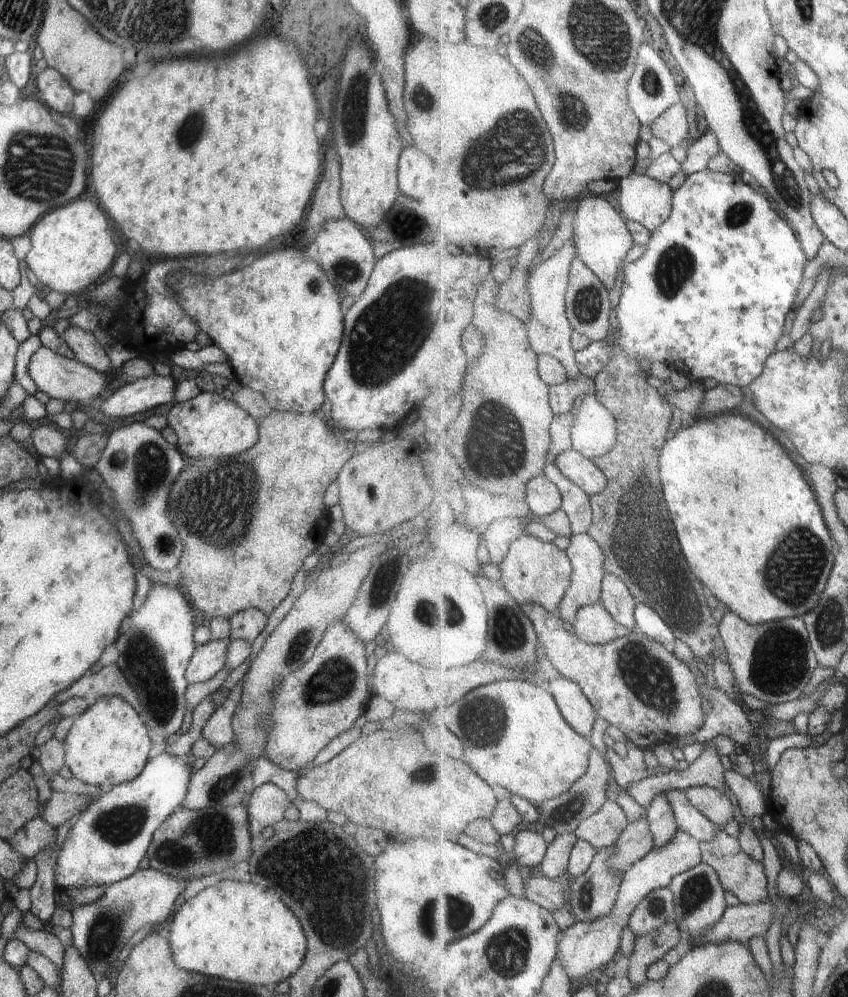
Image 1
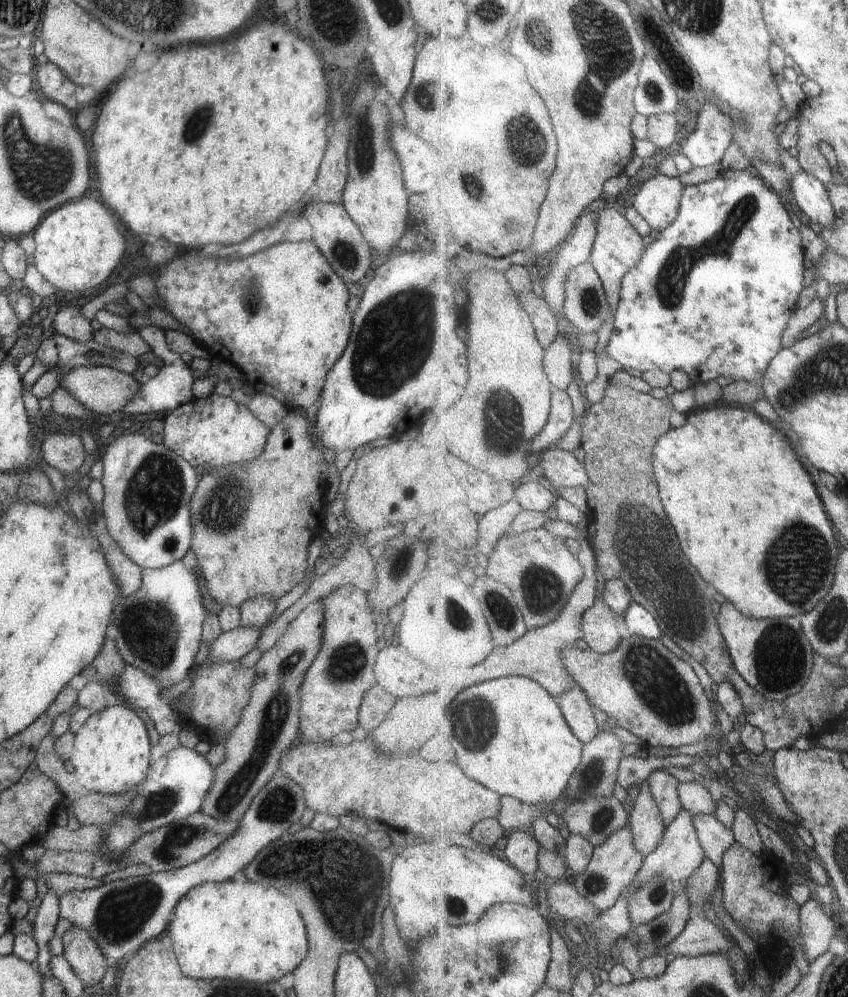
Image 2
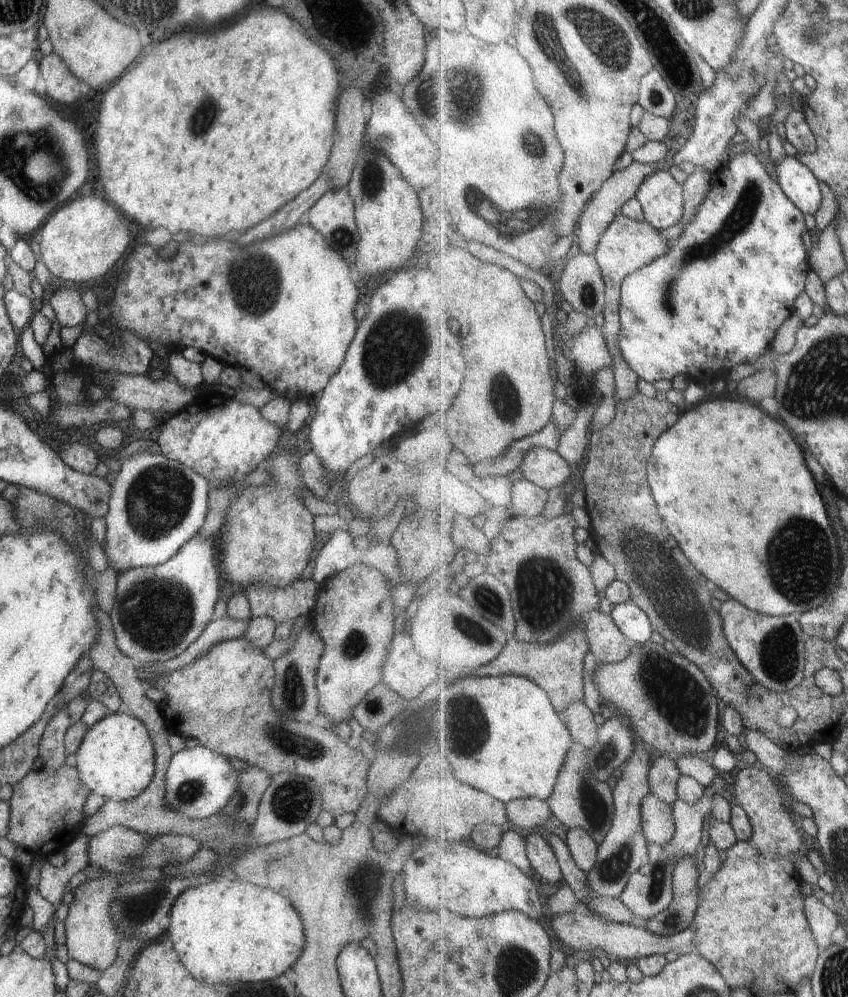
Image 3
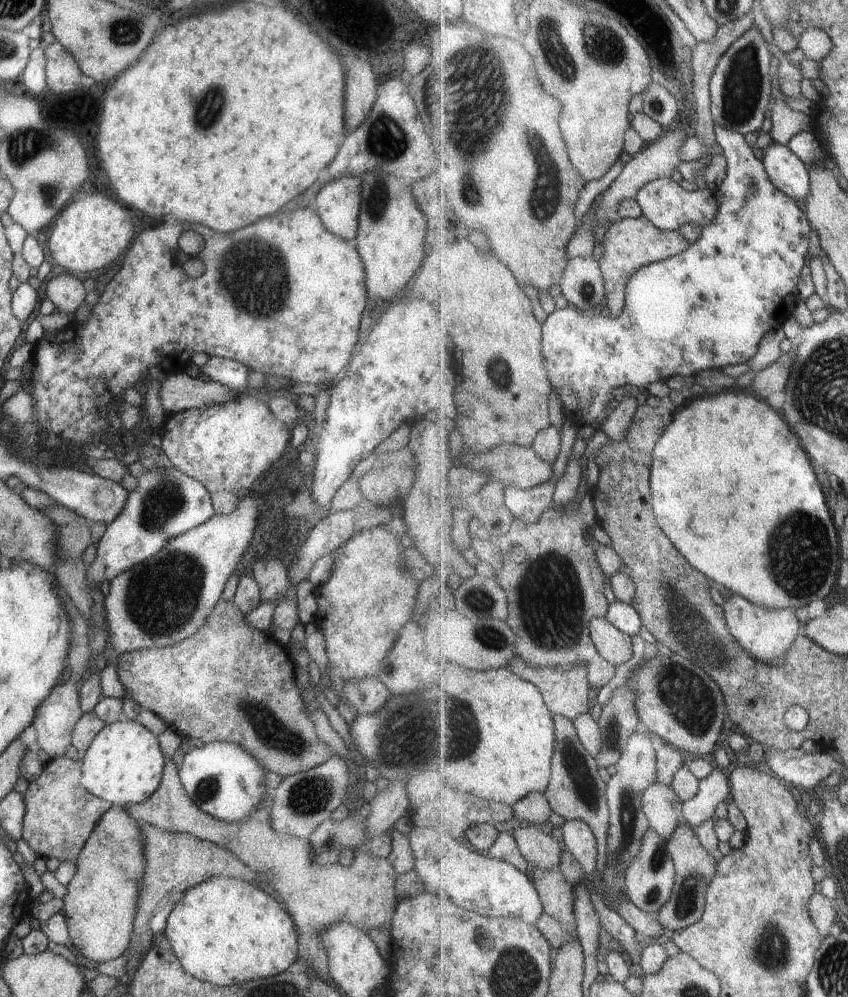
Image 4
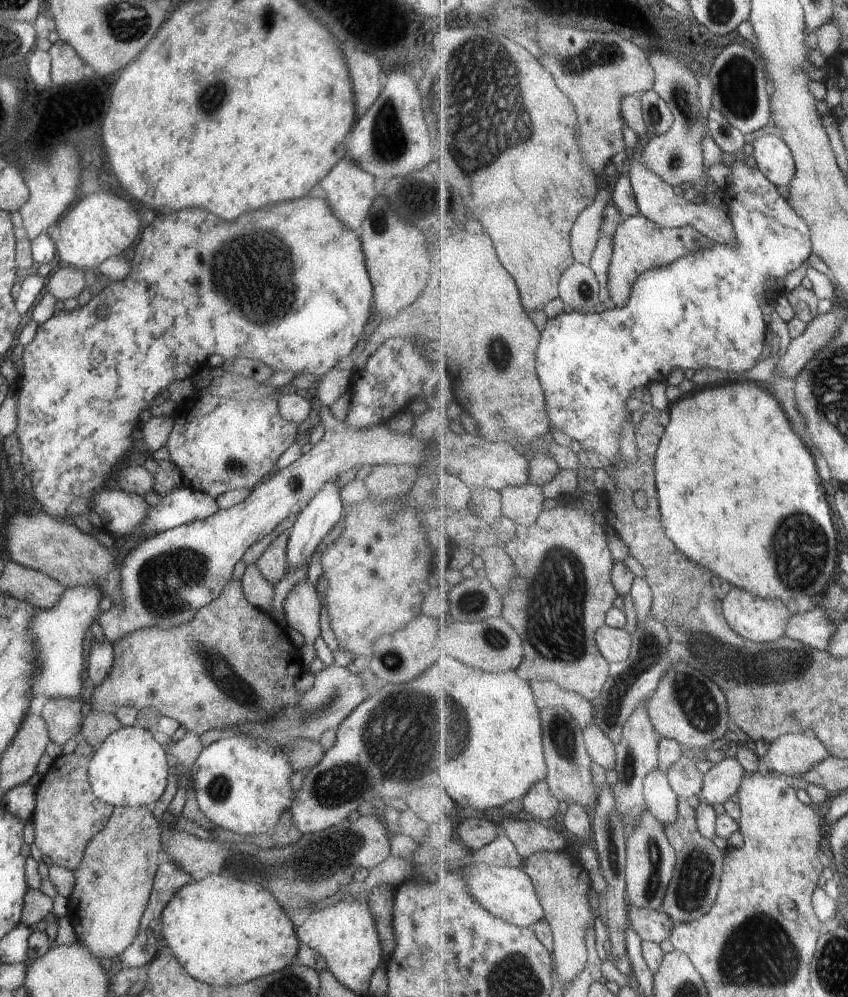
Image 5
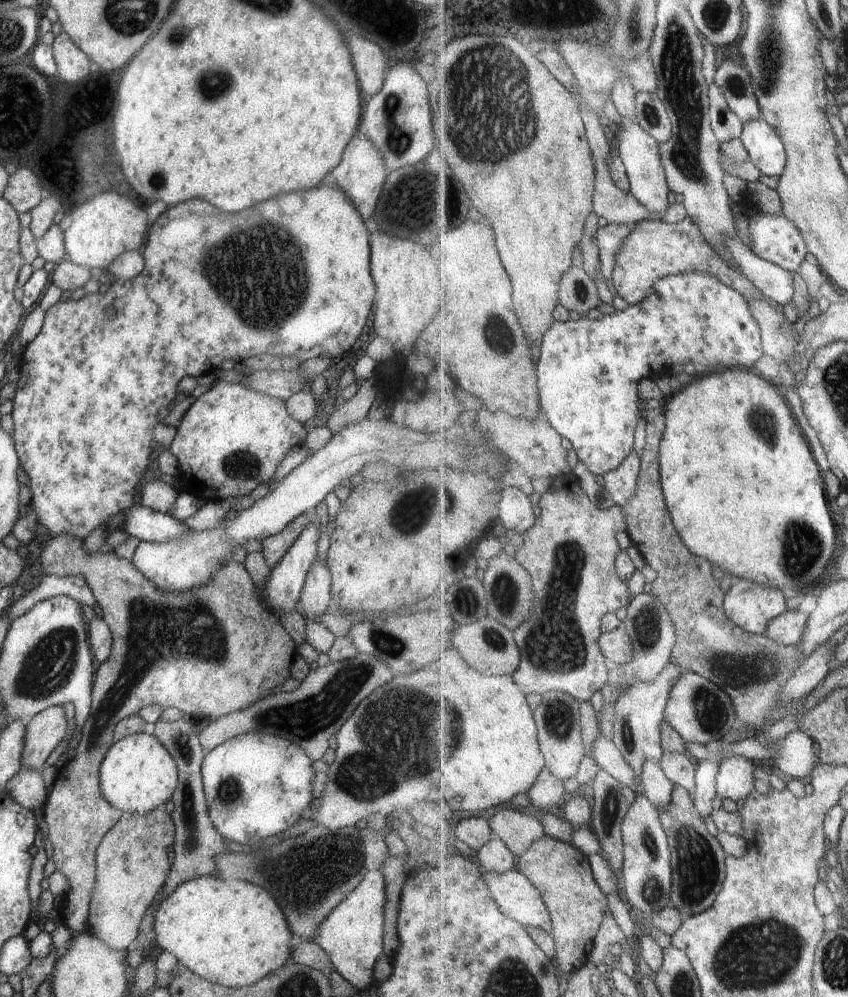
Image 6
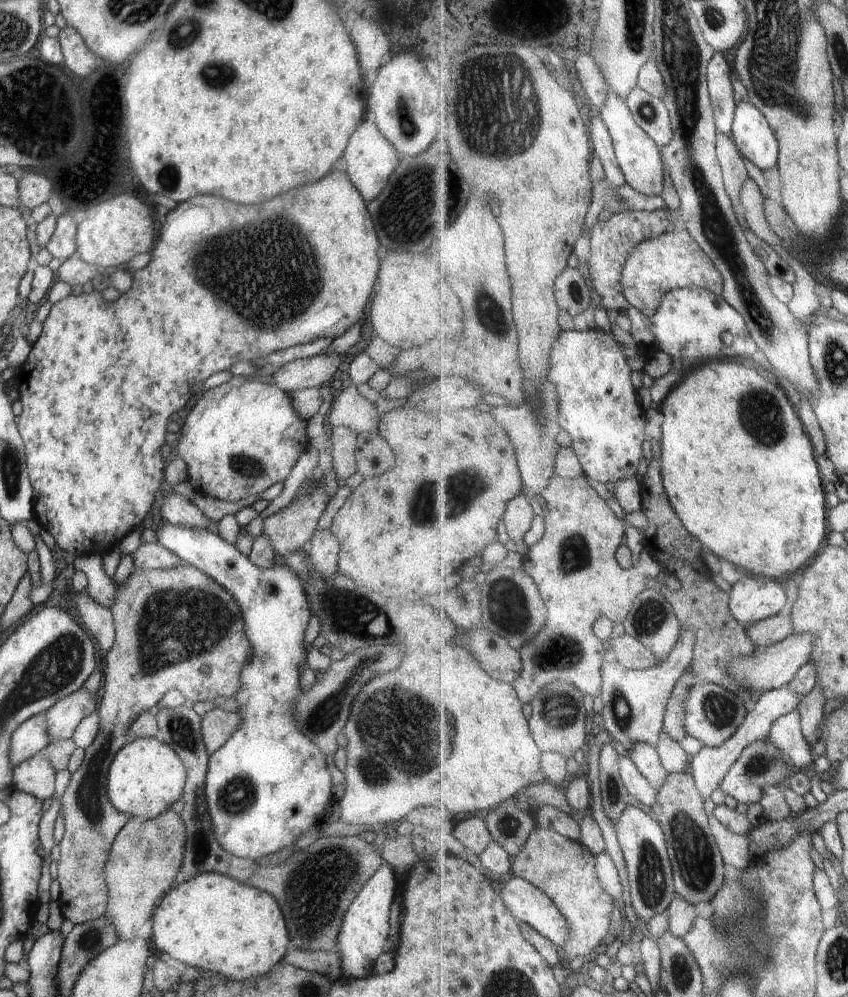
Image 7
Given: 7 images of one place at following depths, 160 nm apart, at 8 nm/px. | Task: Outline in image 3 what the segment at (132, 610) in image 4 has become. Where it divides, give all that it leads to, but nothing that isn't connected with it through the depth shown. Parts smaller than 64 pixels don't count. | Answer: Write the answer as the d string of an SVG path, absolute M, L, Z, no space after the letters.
M196 533L163 564L120 571L116 580L115 603L108 613L108 618L114 629L117 649L123 655L134 659L140 666L177 657L199 638L199 634L211 621L211 614L218 600L217 594L222 578L217 568L214 538L203 538Z

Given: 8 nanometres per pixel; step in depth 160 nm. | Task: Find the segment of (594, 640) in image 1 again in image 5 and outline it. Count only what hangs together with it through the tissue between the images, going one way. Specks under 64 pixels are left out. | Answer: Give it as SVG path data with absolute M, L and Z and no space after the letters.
M602 626L596 632L599 650L606 656L611 663L620 663L630 657L632 649L632 634L625 629Z

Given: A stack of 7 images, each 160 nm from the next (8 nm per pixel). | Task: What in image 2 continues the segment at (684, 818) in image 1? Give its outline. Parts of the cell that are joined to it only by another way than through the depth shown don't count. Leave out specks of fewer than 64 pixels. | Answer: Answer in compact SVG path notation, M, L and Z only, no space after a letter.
M693 814L693 820L706 857L720 868L723 854L736 842L732 830L713 815Z

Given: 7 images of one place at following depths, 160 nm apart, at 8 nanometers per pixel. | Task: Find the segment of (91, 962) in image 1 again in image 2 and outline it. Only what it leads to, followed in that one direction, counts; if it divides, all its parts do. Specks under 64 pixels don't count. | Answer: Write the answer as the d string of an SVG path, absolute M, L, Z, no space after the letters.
M277 772L251 798L247 810L238 821L237 830L200 860L179 869L127 877L93 889L76 892L65 890L58 897L58 916L69 921L71 926L87 932L89 940L95 942L103 954L107 967L121 965L126 952L137 951L146 941L165 933L173 908L185 896L185 892L197 885L232 879L267 844L284 834L291 824L297 823L305 808L301 788Z

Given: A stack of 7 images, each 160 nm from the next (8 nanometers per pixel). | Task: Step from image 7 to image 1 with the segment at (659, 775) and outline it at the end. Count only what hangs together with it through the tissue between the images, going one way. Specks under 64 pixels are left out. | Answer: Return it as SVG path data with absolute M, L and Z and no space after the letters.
M648 818L630 822L618 844L614 846L615 854L607 860L607 868L610 868L611 872L625 874L631 866L643 860L656 848L654 841Z

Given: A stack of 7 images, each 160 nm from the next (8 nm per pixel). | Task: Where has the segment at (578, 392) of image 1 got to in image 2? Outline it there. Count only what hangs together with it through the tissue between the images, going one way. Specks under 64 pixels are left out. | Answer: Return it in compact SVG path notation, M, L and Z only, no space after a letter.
M554 388L550 419L541 435L530 444L530 452L557 448L559 440L569 432L575 420L574 406L567 391Z

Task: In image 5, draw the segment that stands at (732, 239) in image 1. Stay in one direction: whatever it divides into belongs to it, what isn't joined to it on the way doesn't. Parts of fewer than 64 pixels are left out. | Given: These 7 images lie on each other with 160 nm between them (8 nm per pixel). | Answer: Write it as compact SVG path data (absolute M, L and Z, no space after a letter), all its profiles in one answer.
M713 107L708 114L709 134L713 140L729 154L736 154L735 162L731 166L733 174L732 184L729 188L723 190L723 200L727 206L726 210L732 220L736 242L733 245L714 242L711 249L702 249L698 253L693 253L688 257L676 260L673 264L658 269L645 271L635 283L634 291L632 292L630 303L627 306L615 306L610 310L603 310L600 313L572 311L570 314L563 313L558 317L548 319L544 330L542 331L542 340L538 348L538 375L542 382L542 387L545 390L547 412L549 416L550 430L561 430L567 434L572 440L579 442L584 452L591 452L596 455L602 465L617 464L619 462L619 454L622 450L620 446L621 431L624 428L624 423L630 420L630 413L622 409L622 403L631 398L635 388L641 388L645 385L650 385L654 382L663 383L667 380L667 376L671 374L671 370L703 370L703 368L719 368L719 370L728 373L749 372L751 368L755 368L760 360L765 357L765 346L767 343L768 327L761 312L761 298L771 301L773 292L772 286L779 279L785 279L797 268L803 266L803 262L807 262L813 253L812 234L810 226L803 220L802 216L793 208L789 200L783 198L777 190L776 184L773 184L758 167L747 168L745 166L745 158L740 155L743 146L745 146L745 133L741 132L731 121L722 113Z

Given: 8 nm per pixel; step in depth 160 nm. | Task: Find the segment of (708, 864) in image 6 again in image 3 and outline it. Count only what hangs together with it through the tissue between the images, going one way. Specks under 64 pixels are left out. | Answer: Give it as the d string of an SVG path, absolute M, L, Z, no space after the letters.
M694 858L679 860L674 870L674 900L671 907L647 920L645 928L659 936L687 931L695 921L700 902L699 870Z

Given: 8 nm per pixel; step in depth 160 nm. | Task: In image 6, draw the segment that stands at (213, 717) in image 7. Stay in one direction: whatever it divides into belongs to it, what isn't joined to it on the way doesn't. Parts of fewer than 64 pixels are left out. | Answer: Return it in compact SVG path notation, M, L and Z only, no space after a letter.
M355 653L352 658L330 661L325 666L309 670L299 686L290 692L271 693L238 711L217 717L198 732L202 749L210 751L224 740L247 731L275 735L296 744L312 760L319 760L327 750L327 739L335 734L357 703L372 690L395 676L377 657Z

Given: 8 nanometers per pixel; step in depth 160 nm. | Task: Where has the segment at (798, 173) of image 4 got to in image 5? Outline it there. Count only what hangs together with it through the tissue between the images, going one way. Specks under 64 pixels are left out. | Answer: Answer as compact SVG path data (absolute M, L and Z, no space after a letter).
M777 132L755 135L751 142L757 167L777 186L790 186L797 175L797 164L790 146Z

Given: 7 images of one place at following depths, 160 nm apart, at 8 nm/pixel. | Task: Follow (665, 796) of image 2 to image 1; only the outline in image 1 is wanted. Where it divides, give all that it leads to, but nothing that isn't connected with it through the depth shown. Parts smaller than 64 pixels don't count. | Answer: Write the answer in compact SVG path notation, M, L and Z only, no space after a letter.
M663 794L657 796L651 804L651 808L647 809L647 813L649 827L655 838L655 846L661 848L665 844L669 844L679 830L669 800Z

